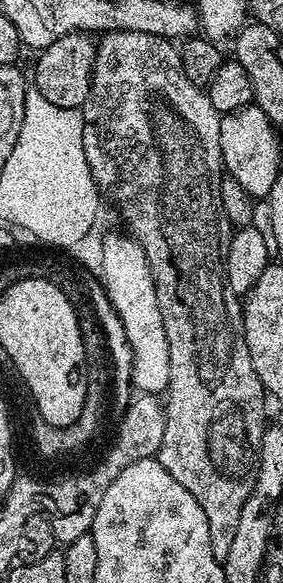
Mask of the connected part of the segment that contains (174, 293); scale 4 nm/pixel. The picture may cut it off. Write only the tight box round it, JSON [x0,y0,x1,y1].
[83,32,266,561]

